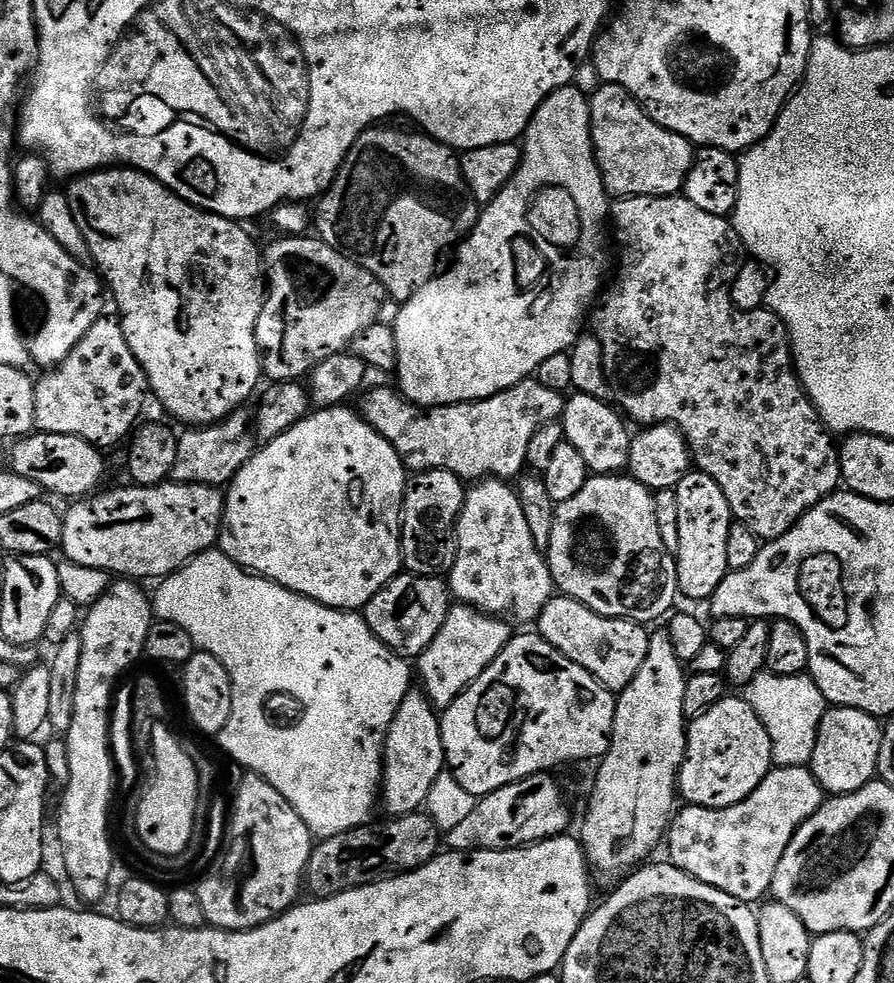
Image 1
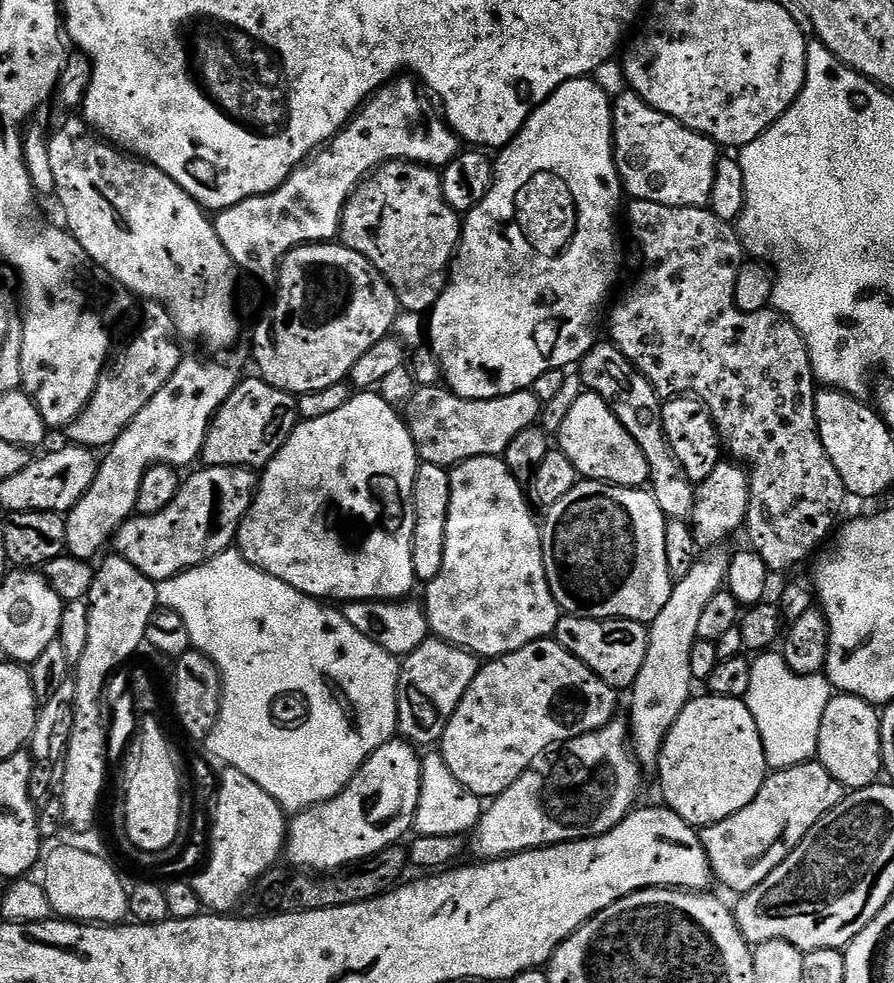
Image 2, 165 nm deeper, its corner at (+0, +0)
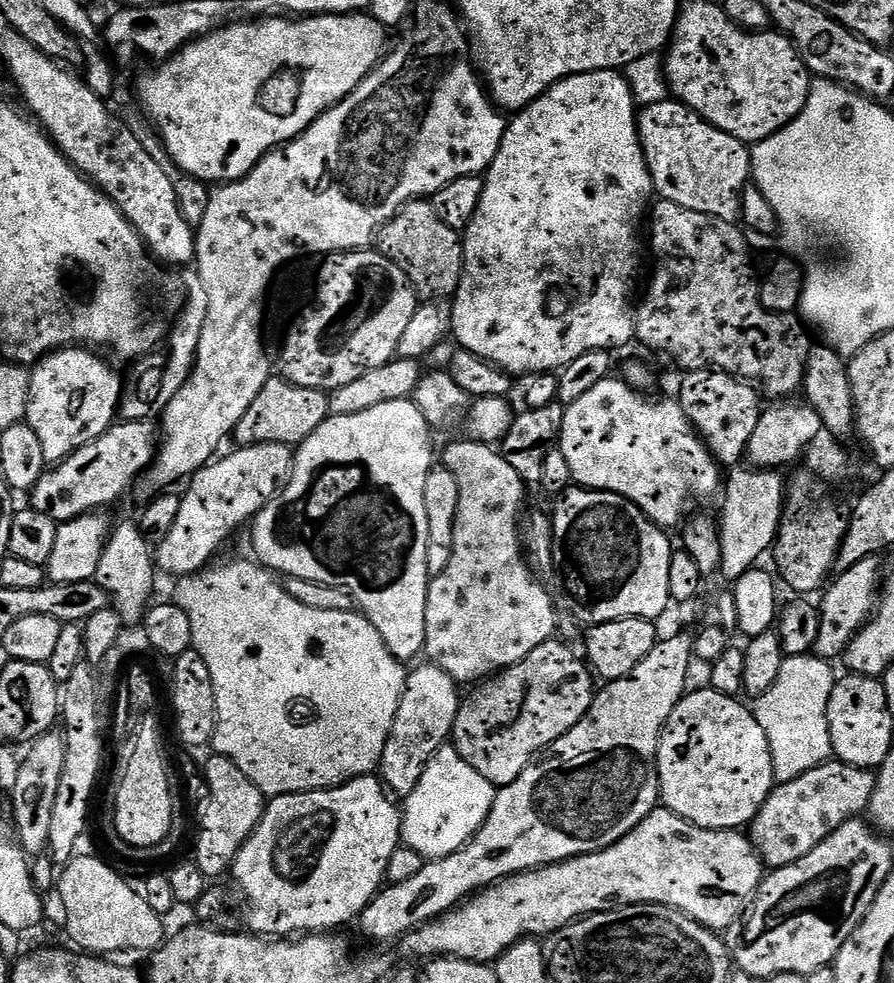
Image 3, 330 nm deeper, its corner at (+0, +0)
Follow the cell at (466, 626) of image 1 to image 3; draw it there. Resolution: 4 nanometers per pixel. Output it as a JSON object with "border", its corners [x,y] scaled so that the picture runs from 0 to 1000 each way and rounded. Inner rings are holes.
{"border":[[[474,673],[471,680],[465,680],[462,684],[460,681],[455,685],[452,705],[441,726],[438,746],[434,748],[434,754],[427,763],[423,782],[424,792],[440,811],[454,811],[459,804],[463,804],[463,800],[468,800],[468,791],[472,791],[477,775],[481,775],[490,762],[502,756],[516,715],[517,704],[510,693],[487,675]]]}

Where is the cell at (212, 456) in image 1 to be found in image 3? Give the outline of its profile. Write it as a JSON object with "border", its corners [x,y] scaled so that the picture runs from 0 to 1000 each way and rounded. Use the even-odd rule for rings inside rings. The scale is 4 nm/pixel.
{"border":[[[303,385],[266,429],[262,440],[262,448],[265,448],[263,451],[271,456],[279,456],[285,452],[334,454],[367,426],[367,404],[366,399],[329,393],[317,385]]]}

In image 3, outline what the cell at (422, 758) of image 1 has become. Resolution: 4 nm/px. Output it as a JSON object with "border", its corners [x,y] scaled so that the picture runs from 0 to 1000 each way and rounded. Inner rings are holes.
{"border":[[[419,788],[403,789],[398,793],[388,793],[375,802],[355,802],[351,806],[326,806],[319,810],[305,810],[299,815],[289,840],[280,848],[280,852],[266,865],[264,876],[258,881],[263,902],[267,904],[275,917],[275,940],[285,951],[292,954],[327,954],[332,950],[367,950],[380,946],[384,940],[399,935],[421,908],[426,906],[431,898],[430,890],[436,869],[449,862],[447,832],[450,826],[444,815],[432,805],[428,797]]]}

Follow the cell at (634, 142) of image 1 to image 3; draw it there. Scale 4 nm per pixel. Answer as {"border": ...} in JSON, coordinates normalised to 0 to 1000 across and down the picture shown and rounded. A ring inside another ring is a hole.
{"border":[[[755,100],[716,110],[711,130],[716,133],[716,148],[729,178],[729,190],[737,202],[809,224],[822,225],[828,220],[828,202],[832,191],[841,183],[841,157],[838,148],[821,140],[821,136],[812,136],[812,132],[803,132],[803,128],[790,124],[776,111],[767,109]]]}

